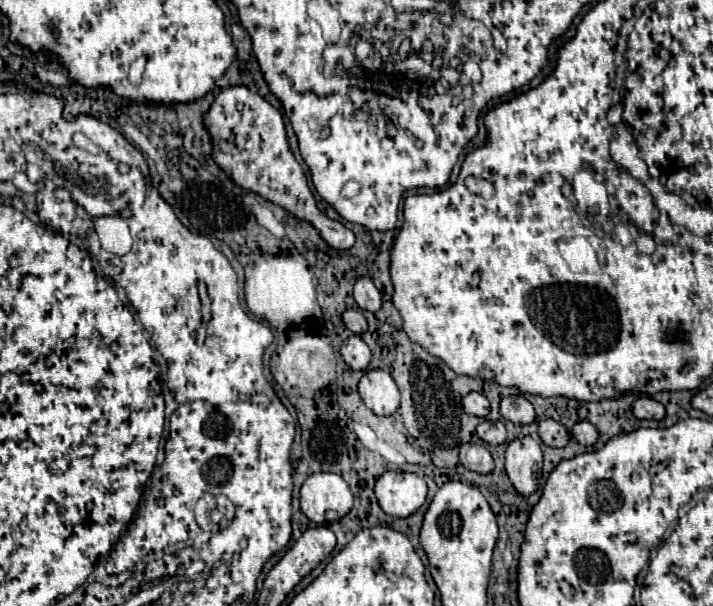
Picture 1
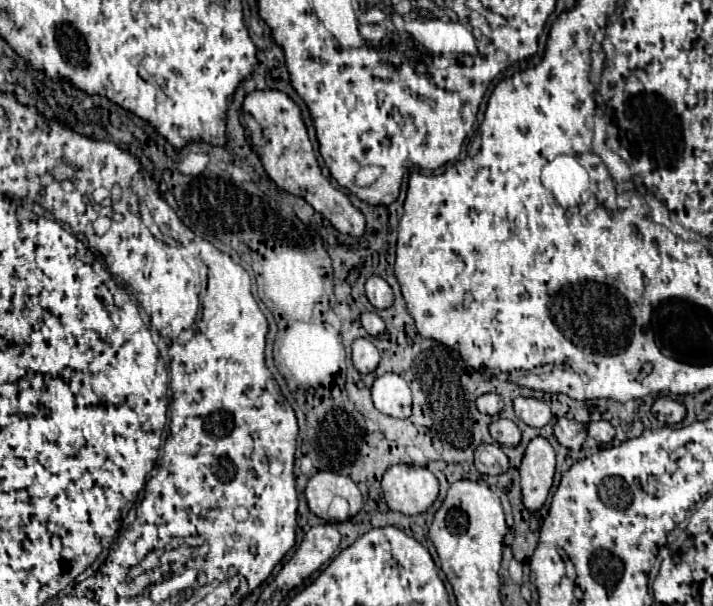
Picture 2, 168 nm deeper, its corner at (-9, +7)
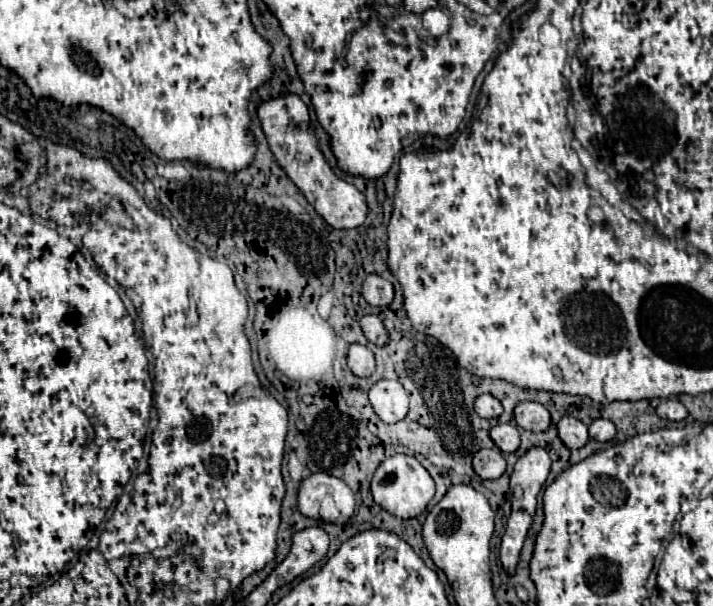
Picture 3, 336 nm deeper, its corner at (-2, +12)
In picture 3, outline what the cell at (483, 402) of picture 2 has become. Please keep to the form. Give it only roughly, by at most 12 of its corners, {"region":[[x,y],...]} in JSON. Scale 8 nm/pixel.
{"region":[[491,394],[475,400],[475,412],[481,418],[499,418],[501,402]]}

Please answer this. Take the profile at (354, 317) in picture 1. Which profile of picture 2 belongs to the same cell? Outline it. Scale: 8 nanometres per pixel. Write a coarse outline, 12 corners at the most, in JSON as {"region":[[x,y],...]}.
{"region":[[364,311],[362,327],[378,337],[384,333],[384,321],[378,313]]}

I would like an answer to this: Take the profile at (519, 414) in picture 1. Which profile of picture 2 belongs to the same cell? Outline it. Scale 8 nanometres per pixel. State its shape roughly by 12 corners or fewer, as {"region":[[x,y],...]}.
{"region":[[516,397],[518,419],[544,427],[552,419],[550,407],[534,397]]}

